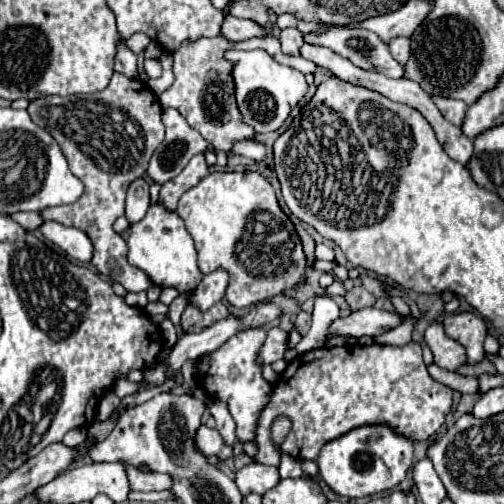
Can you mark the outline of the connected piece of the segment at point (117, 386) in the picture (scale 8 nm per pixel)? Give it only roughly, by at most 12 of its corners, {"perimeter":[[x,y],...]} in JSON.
{"perimeter":[[126,379],[114,383],[116,391],[120,399],[138,391],[138,383],[130,383]]}

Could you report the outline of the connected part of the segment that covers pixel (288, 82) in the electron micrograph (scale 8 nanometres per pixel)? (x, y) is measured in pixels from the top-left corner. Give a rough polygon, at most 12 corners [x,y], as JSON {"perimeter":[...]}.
{"perimeter":[[226,51],[244,123],[276,131],[308,83],[266,51]]}

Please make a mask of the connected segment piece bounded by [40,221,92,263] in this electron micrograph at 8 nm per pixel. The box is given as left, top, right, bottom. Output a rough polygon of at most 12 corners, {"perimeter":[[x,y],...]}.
{"perimeter":[[42,221],[40,231],[70,257],[92,259],[84,231],[56,221]]}

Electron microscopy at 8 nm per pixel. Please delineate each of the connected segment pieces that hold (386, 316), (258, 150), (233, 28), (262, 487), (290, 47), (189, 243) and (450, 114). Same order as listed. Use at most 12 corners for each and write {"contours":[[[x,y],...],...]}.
{"contours":[[[360,309],[330,323],[332,337],[380,335],[402,317],[380,309]],[[254,139],[234,143],[234,153],[264,159],[264,145]],[[228,15],[222,35],[230,41],[268,37],[270,29],[252,19]],[[254,461],[236,471],[242,495],[264,495],[276,487],[276,467]],[[296,27],[282,29],[282,51],[298,55],[304,35]],[[162,203],[130,225],[128,263],[190,293],[204,277],[182,217]],[[432,97],[450,123],[462,125],[466,103],[450,97]]]}

